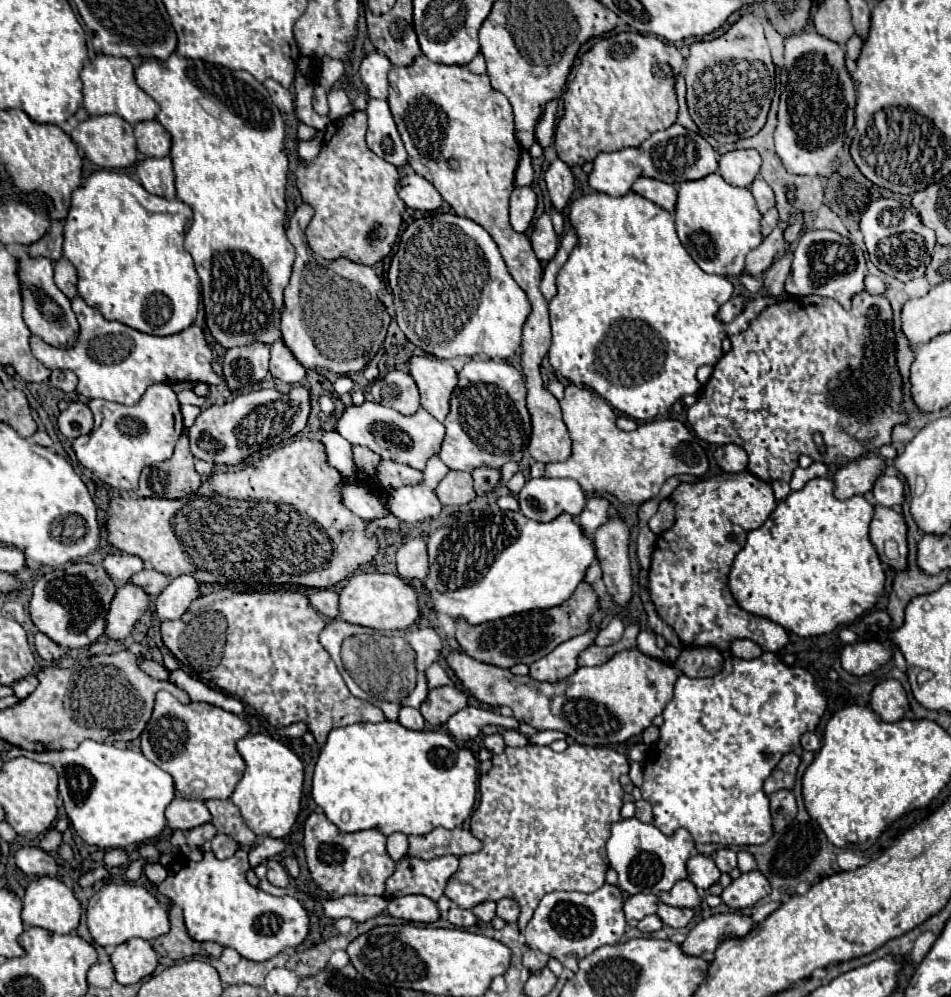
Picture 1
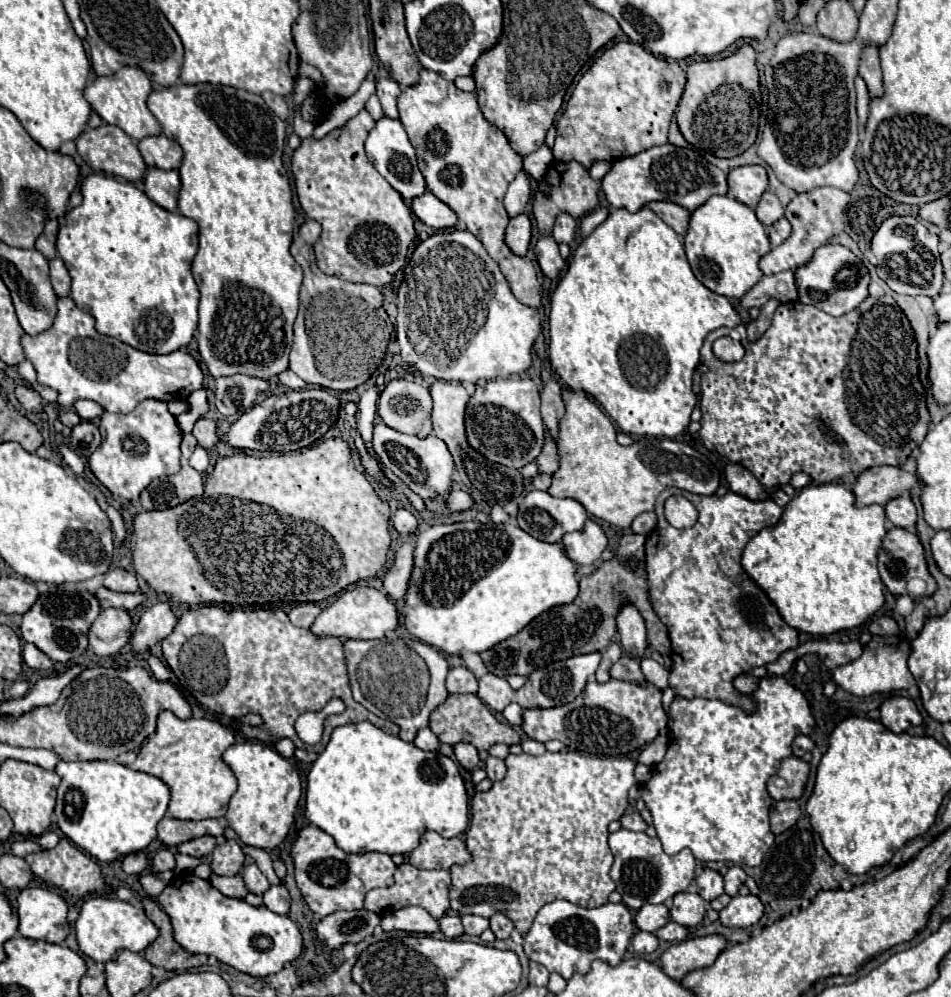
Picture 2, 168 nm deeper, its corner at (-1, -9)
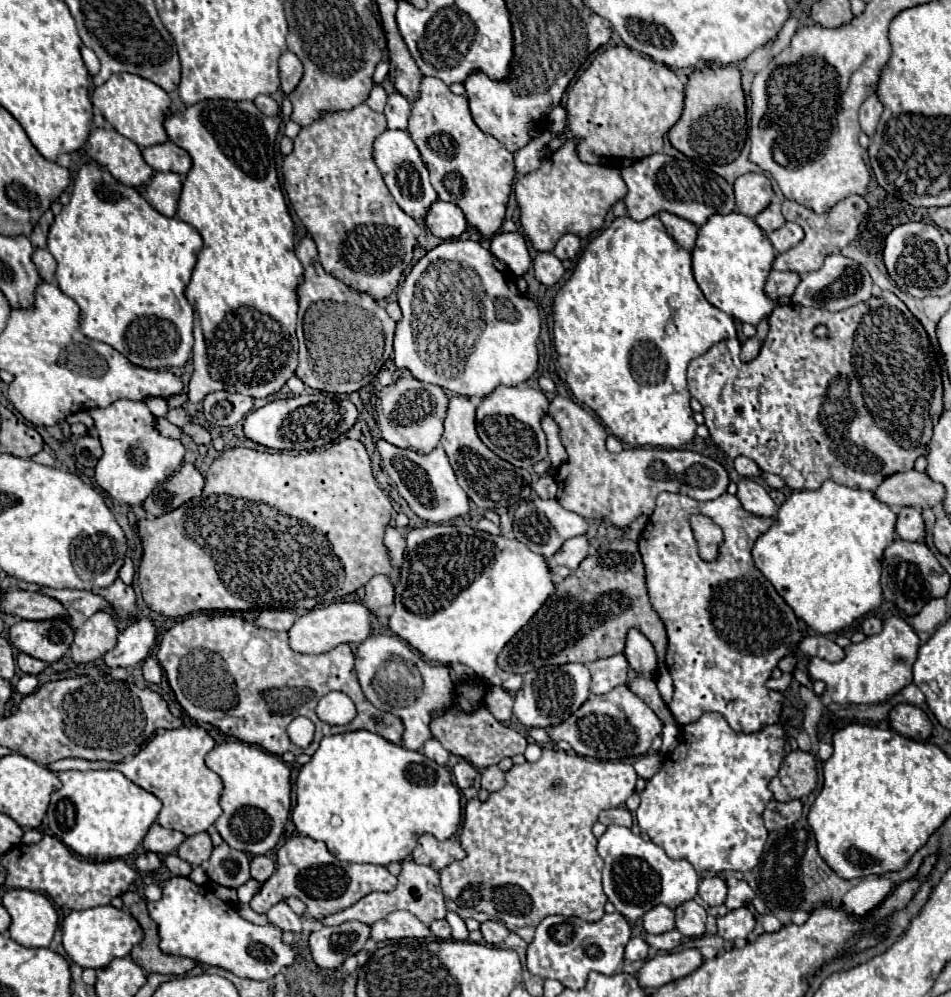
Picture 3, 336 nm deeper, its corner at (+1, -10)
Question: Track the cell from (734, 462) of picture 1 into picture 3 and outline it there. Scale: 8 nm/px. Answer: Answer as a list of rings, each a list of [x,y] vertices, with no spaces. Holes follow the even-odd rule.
[[[742,478],[738,482],[736,496],[748,512],[756,516],[776,516],[776,504],[772,502],[772,498],[768,496],[768,490],[760,482]]]

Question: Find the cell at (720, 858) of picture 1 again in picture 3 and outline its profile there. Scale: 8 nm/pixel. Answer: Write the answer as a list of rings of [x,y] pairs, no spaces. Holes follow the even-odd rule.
[[[738,880],[734,886],[728,888],[728,896],[724,904],[728,910],[734,910],[740,906],[746,906],[752,898],[754,898],[754,890],[744,880]]]

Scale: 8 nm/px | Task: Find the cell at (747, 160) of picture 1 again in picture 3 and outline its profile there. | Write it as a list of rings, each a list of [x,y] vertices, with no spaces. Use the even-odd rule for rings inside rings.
[[[742,174],[734,182],[738,212],[746,216],[760,214],[772,202],[772,186],[764,174]]]

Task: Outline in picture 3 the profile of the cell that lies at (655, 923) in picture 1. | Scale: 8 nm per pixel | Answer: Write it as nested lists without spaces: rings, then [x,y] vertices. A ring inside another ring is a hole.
[[[636,936],[630,938],[630,942],[626,944],[626,952],[624,952],[626,960],[646,960],[648,958],[648,944],[644,938]]]

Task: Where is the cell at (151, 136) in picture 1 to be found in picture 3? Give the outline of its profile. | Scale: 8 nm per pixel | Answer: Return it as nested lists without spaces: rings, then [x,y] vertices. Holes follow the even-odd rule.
[[[172,142],[148,146],[142,150],[142,156],[156,172],[176,172],[184,176],[192,166],[190,154]]]

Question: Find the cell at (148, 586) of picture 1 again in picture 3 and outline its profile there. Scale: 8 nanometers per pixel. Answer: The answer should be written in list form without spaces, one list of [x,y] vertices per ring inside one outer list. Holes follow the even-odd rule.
[[[44,588],[44,594],[56,598],[58,602],[62,602],[62,606],[66,606],[68,610],[76,610],[80,614],[84,614],[86,618],[96,614],[98,610],[104,610],[110,606],[110,602],[106,602],[100,594],[94,594],[90,590],[54,590],[54,588]]]

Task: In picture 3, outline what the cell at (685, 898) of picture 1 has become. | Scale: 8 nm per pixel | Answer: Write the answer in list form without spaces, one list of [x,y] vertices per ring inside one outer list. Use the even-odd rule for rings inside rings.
[[[688,900],[680,904],[676,910],[676,930],[680,930],[684,936],[702,936],[704,924],[706,924],[706,910],[694,902]]]

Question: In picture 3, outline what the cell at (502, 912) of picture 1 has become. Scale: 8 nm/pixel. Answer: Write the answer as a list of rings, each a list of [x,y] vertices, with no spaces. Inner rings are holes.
[[[488,920],[488,922],[484,922],[482,928],[480,928],[480,932],[484,934],[484,940],[486,940],[488,944],[500,944],[500,942],[504,942],[504,938],[510,934],[510,930],[508,930],[502,922],[498,922],[498,920]]]

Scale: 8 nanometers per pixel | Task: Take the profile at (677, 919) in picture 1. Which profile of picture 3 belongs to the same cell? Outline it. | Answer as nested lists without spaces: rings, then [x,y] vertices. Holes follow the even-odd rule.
[[[674,928],[674,930],[668,930],[668,932],[664,932],[664,934],[648,934],[646,936],[646,942],[650,944],[650,946],[654,946],[656,950],[664,950],[664,952],[668,952],[668,950],[672,950],[672,948],[676,948],[678,944],[680,944],[680,938],[682,938],[682,934]]]

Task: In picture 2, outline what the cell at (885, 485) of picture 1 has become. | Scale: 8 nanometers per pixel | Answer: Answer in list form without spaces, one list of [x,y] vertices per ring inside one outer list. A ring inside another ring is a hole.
[[[908,495],[892,499],[886,503],[886,517],[892,525],[902,529],[912,529],[916,525],[916,507]]]

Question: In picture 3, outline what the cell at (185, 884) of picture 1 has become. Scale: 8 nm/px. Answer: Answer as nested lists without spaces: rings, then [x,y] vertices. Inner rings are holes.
[[[168,878],[162,888],[162,898],[148,902],[148,912],[158,924],[162,952],[230,970],[238,978],[268,980],[296,958],[296,948],[282,940],[278,926],[258,926],[244,920],[230,904],[216,898],[204,886],[194,884],[190,878]]]

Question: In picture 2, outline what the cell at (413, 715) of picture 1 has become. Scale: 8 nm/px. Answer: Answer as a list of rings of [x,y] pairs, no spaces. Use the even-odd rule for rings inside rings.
[[[428,727],[422,729],[422,731],[416,735],[414,745],[420,747],[420,749],[424,749],[424,751],[438,751],[438,749],[440,749],[440,741],[438,741],[438,737],[436,737]]]

